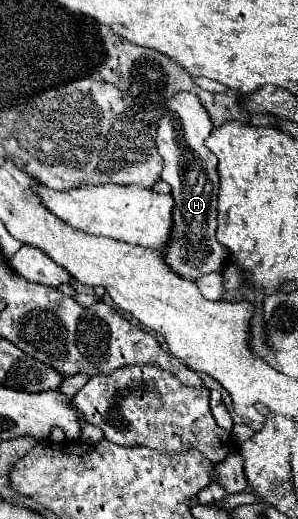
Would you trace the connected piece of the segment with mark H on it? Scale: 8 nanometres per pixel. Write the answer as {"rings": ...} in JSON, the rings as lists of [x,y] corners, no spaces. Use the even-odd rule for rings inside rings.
{"rings":[[[179,93],[169,99],[167,113],[157,125],[157,151],[163,159],[161,179],[171,185],[171,195],[175,199],[173,207],[173,229],[169,235],[169,245],[163,251],[163,261],[177,275],[197,281],[205,273],[221,273],[227,265],[229,251],[217,241],[217,197],[219,197],[219,175],[217,157],[205,147],[213,123],[205,107],[193,93]]]}

